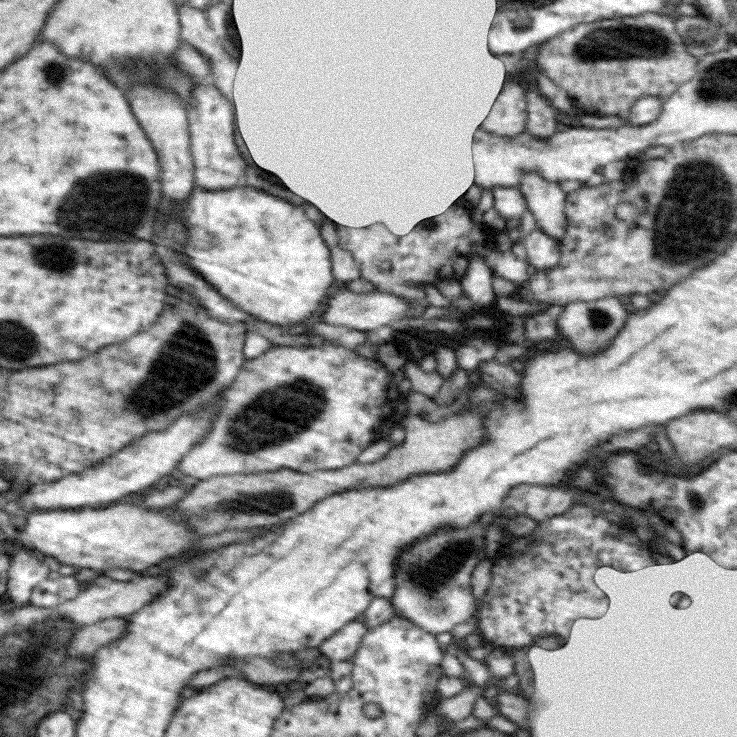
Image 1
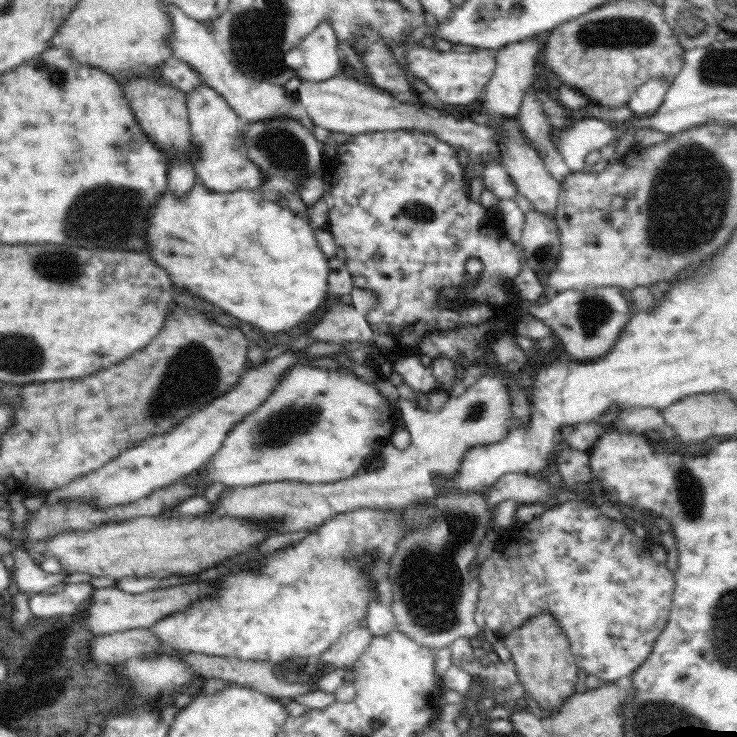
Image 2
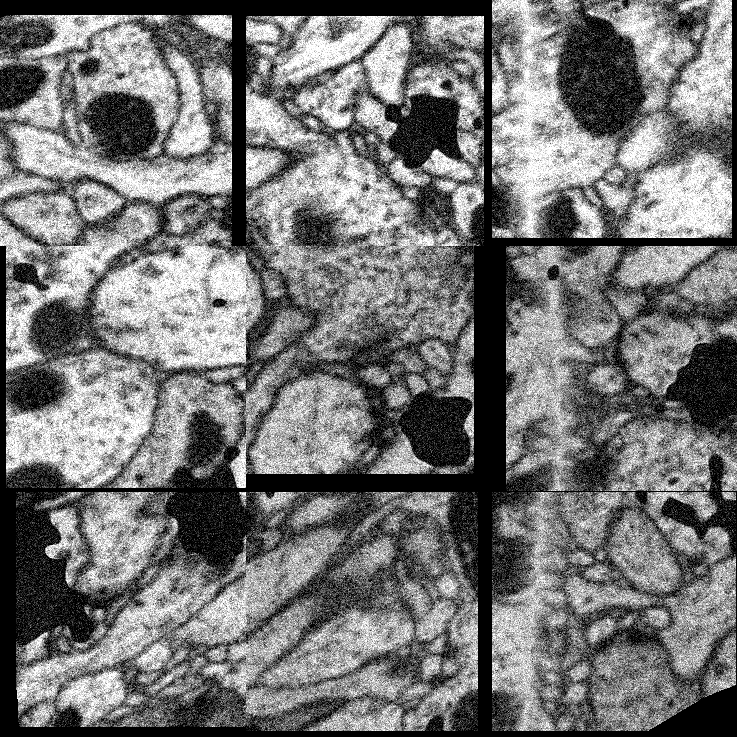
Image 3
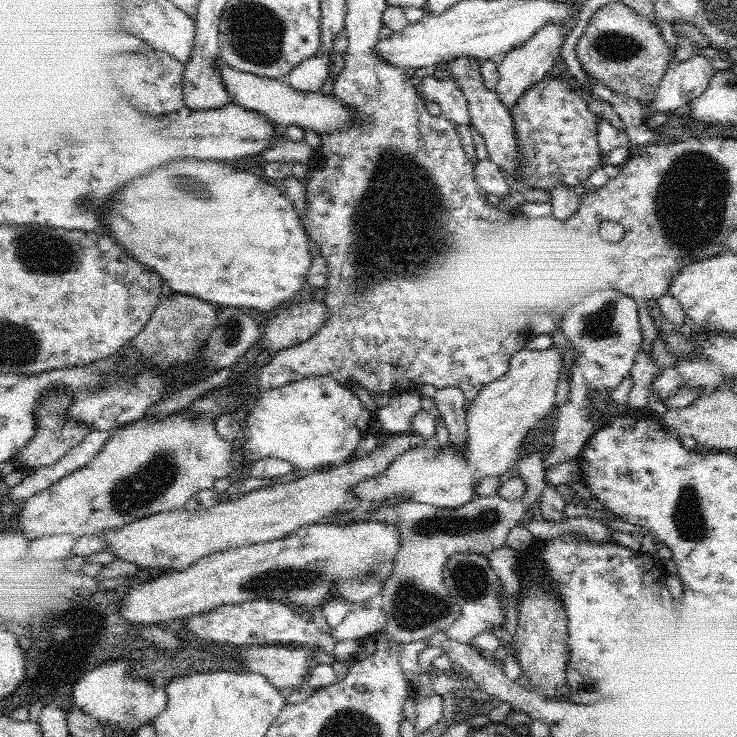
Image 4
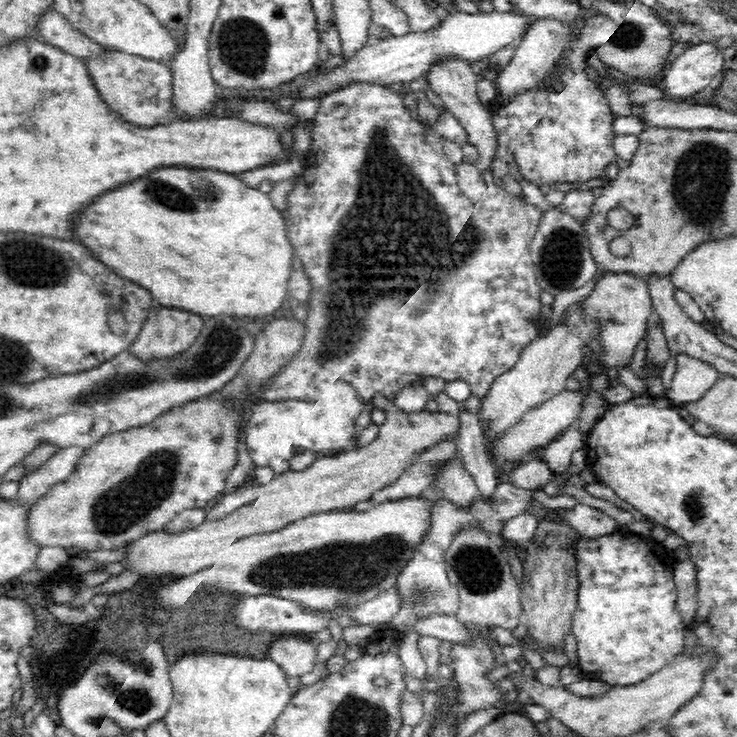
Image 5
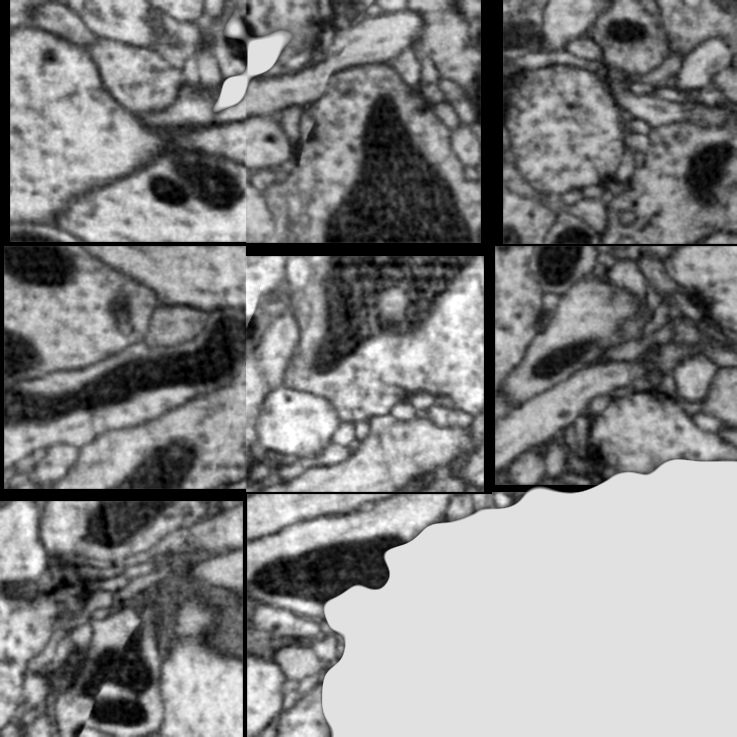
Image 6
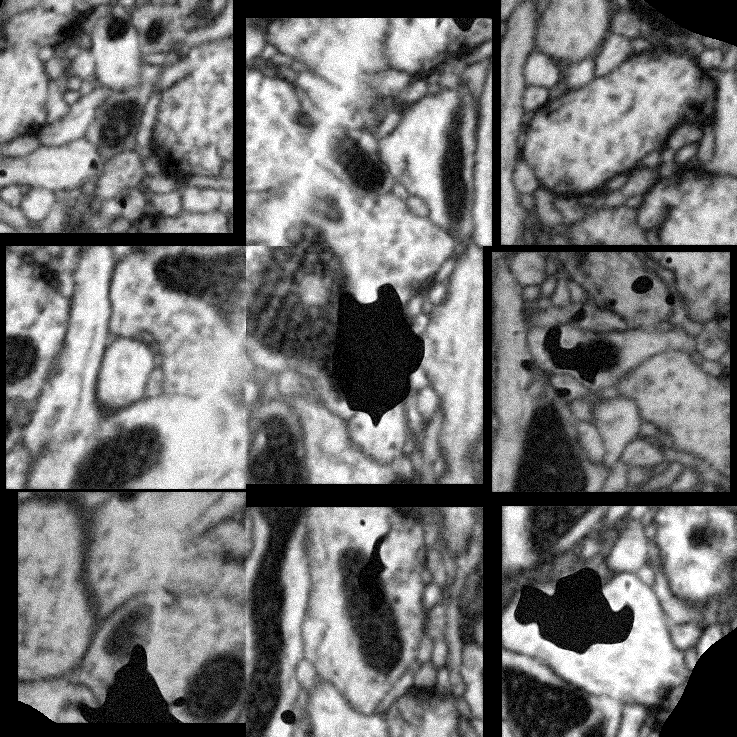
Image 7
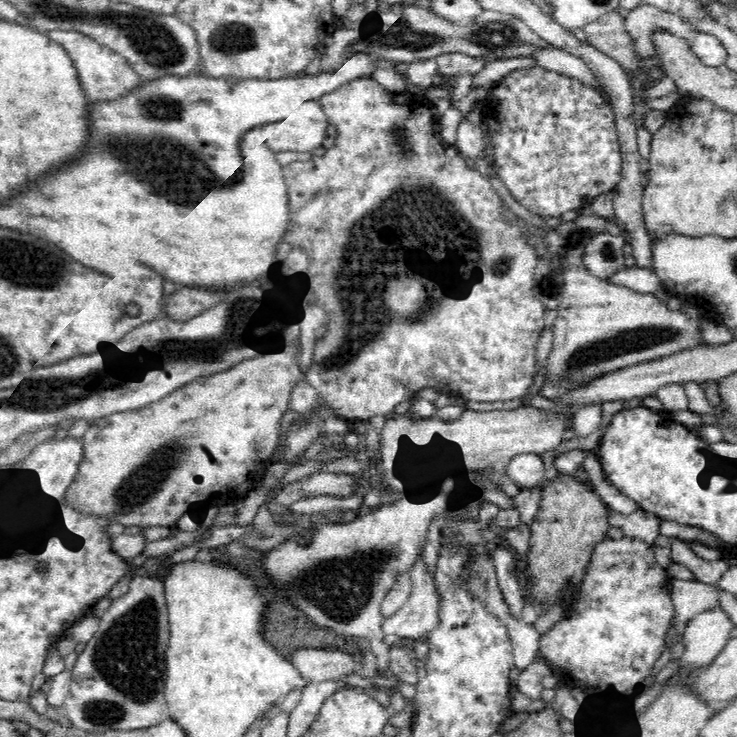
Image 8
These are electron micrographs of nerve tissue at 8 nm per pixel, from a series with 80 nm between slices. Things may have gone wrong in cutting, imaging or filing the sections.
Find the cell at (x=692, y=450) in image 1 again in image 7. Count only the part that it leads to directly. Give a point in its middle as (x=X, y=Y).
(x=573, y=23)

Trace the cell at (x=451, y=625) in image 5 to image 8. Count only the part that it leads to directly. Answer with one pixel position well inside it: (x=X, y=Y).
(x=418, y=616)

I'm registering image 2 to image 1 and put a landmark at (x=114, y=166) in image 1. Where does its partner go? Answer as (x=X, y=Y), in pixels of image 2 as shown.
(x=118, y=177)

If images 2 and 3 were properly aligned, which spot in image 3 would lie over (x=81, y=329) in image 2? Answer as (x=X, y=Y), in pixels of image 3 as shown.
(x=85, y=438)

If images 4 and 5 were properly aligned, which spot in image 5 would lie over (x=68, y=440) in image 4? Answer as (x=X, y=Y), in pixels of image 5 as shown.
(x=59, y=453)

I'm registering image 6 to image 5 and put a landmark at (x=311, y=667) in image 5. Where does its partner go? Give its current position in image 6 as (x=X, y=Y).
(x=308, y=670)

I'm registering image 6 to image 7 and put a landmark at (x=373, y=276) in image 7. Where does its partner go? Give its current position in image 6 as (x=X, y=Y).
(x=430, y=351)

